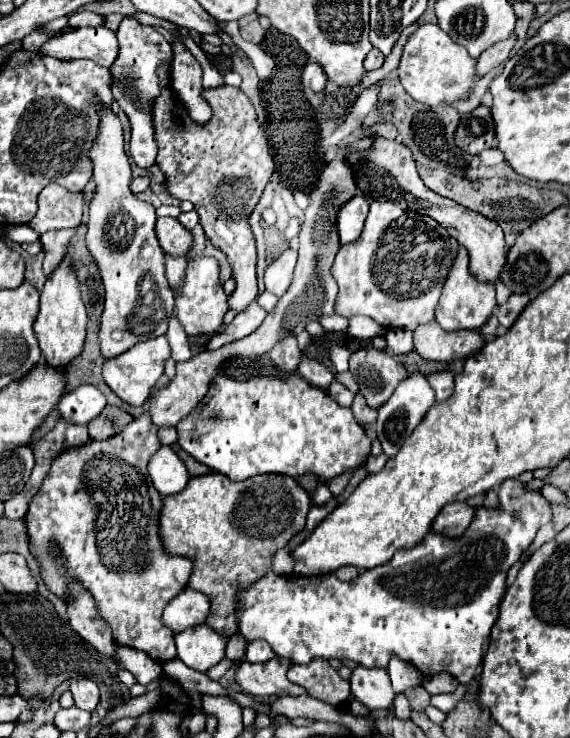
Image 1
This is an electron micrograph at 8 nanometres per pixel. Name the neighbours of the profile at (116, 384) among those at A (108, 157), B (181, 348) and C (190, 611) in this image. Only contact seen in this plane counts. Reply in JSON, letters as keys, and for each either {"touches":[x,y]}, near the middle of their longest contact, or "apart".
{"A":{"touches":[135,344]},"B":{"touches":[169,345]},"C":"apart"}

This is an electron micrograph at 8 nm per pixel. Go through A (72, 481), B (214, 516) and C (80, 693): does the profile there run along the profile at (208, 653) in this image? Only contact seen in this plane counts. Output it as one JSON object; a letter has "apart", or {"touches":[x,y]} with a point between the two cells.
{"A":{"touches":[175,645]},"B":{"touches":[215,630]},"C":"apart"}

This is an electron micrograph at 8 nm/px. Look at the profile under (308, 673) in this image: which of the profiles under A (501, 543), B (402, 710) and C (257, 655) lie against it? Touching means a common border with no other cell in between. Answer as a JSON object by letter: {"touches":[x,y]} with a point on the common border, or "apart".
{"A":{"touches":[310,661]},"B":"apart","C":"apart"}

